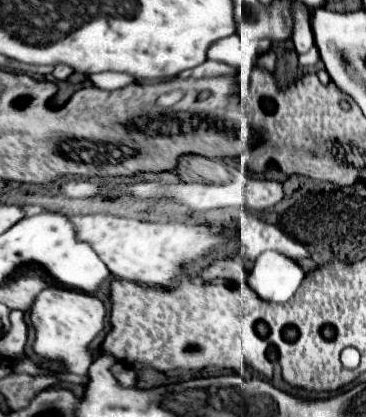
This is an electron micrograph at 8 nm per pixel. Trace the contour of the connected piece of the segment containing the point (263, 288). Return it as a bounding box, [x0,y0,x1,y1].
[247,252,305,304]

